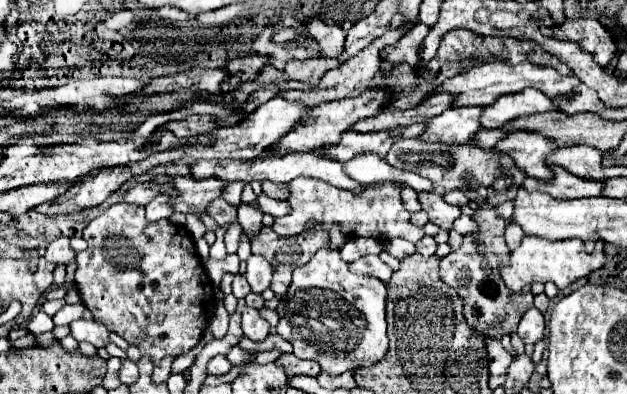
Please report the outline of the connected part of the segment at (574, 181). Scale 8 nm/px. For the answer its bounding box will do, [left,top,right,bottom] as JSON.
[524,167,604,199]

